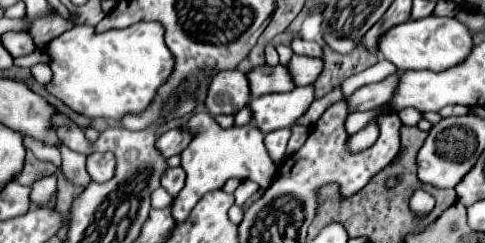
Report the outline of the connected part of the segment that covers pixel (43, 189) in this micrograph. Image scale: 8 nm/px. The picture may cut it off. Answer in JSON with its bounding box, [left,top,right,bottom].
[33,174,57,204]

